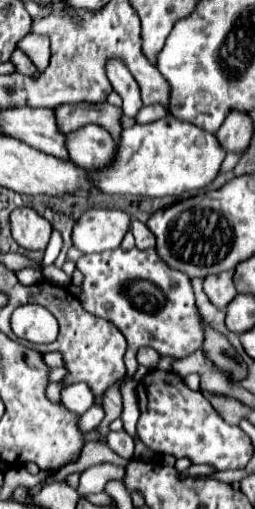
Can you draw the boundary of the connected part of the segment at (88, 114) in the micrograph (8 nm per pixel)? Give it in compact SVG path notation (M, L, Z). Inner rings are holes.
M65 103L53 109L57 119L59 133L71 133L87 123L99 123L107 127L107 131L113 135L113 139L119 139L121 135L121 115L123 111L119 107L113 107L109 103Z

